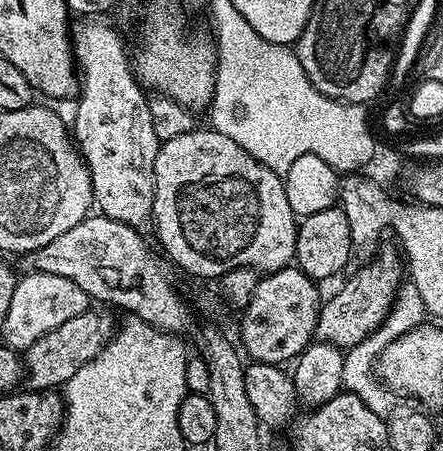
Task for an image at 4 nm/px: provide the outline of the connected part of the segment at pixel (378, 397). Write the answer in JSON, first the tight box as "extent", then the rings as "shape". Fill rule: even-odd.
{"extent":[342,282,426,420],"shape":[[[412,282],[402,283],[401,288],[397,291],[397,299],[394,301],[393,308],[389,311],[388,318],[363,342],[346,349],[342,389],[355,394],[369,410],[379,414],[381,419],[388,420],[393,416],[398,416],[403,410],[403,404],[401,404],[403,400],[398,393],[390,391],[381,381],[377,380],[375,375],[377,356],[395,338],[401,337],[403,334],[410,332],[411,329],[417,328],[418,325],[424,323],[426,314],[425,303],[422,302],[419,290],[415,288]]]}

